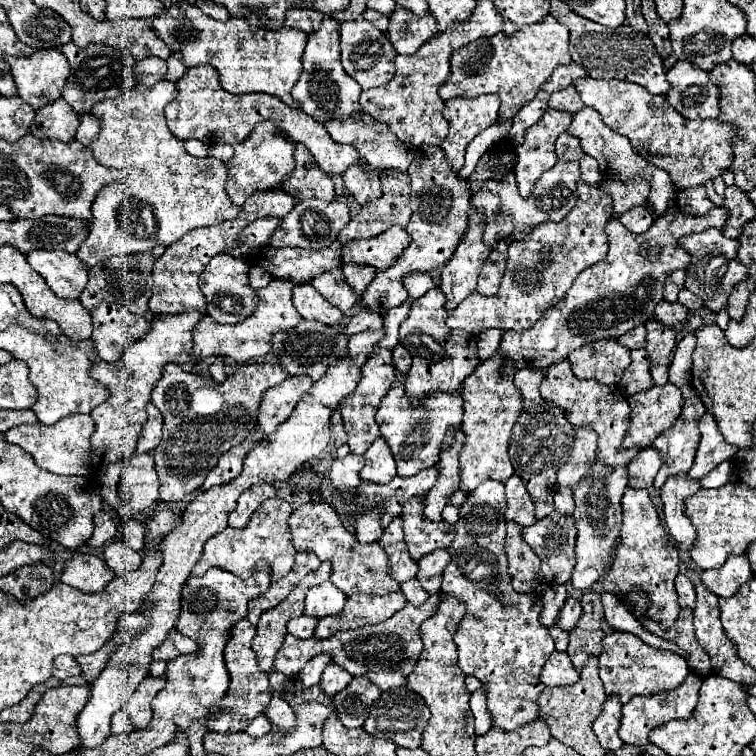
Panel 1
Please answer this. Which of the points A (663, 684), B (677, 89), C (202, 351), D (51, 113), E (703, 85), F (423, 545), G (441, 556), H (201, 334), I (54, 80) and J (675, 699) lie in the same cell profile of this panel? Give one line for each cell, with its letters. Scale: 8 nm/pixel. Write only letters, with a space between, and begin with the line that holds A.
A
B E
C H
D
F
G
I
J

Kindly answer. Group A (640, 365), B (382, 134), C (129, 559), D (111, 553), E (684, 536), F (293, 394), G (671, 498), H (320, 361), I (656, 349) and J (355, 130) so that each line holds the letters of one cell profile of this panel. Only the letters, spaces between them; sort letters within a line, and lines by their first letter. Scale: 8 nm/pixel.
A
B J
C D
E G
F
H
I

